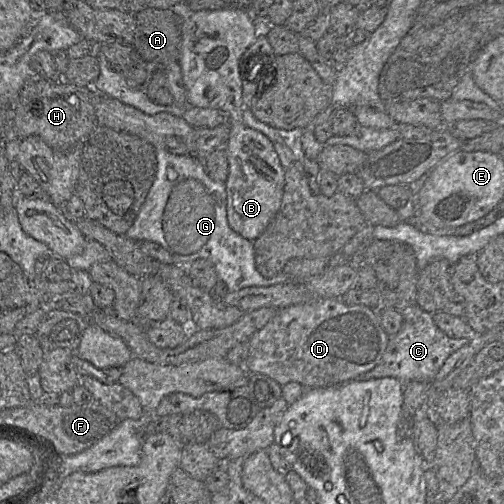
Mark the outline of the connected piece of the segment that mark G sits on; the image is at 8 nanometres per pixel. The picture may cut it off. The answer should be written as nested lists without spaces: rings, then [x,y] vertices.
[[[154,147],[157,158],[157,172],[151,189],[134,223],[125,236],[134,241],[152,241],[166,249],[174,264],[188,266],[197,259],[209,260],[223,281],[229,293],[247,287],[269,287],[291,281],[281,272],[274,277],[265,278],[256,269],[253,241],[247,240],[233,231],[228,225],[226,215],[226,190],[224,183],[212,180],[204,162],[194,155],[176,155],[162,148]]]

